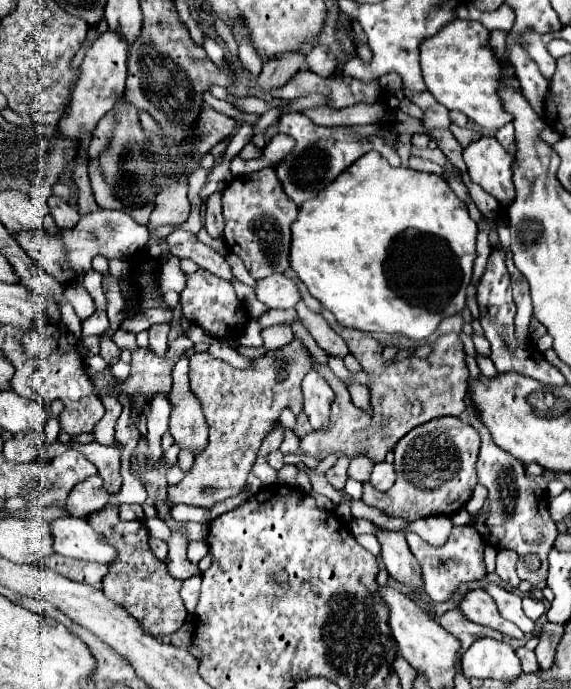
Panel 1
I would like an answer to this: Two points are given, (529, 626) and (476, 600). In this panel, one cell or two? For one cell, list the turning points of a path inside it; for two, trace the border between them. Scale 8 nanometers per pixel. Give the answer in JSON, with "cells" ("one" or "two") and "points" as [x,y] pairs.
{"cells":"two","points":[[484,590],[493,597],[499,613],[505,619],[515,623],[521,631],[524,631],[524,634]]}

